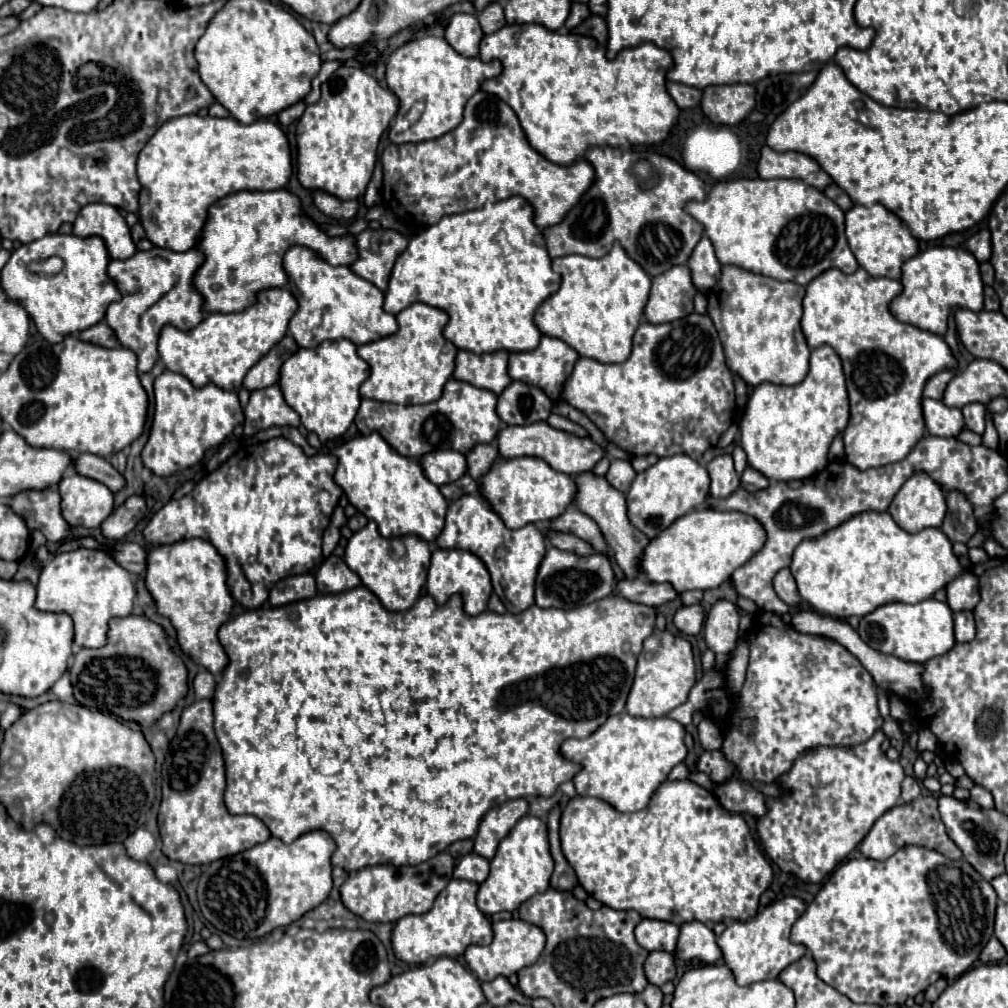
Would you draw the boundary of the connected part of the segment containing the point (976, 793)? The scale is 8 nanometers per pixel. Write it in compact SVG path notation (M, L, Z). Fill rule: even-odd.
M974 786L974 788L970 790L970 798L972 798L980 808L984 808L984 810L994 808L994 798L992 798L992 794L990 794L986 788L982 788L982 786Z

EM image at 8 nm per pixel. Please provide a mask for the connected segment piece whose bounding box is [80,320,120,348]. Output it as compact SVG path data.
M102 320L98 324L94 324L92 328L80 332L80 338L86 340L86 342L92 342L92 344L98 344L98 346L104 346L104 348L116 348L120 346L116 334L112 332L112 328Z

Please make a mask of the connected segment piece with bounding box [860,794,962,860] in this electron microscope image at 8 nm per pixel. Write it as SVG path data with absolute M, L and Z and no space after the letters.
M932 794L918 796L916 800L912 800L908 804L894 806L892 810L888 810L886 814L882 814L874 822L874 826L870 828L870 832L866 834L866 838L862 840L860 852L866 858L872 858L872 860L886 860L896 850L900 850L904 846L910 846L910 844L936 850L936 852L940 852L942 856L946 856L950 860L960 860L962 858L960 848L948 838L948 834L944 830L944 824L942 824L940 814L938 814L938 804L936 804L936 798Z

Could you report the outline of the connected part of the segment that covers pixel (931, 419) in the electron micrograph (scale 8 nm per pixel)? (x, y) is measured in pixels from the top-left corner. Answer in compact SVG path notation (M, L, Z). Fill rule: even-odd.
M924 398L922 402L922 410L924 410L924 420L926 420L926 428L932 436L958 436L964 428L964 418L962 412L958 408L950 408L940 400L930 400Z

